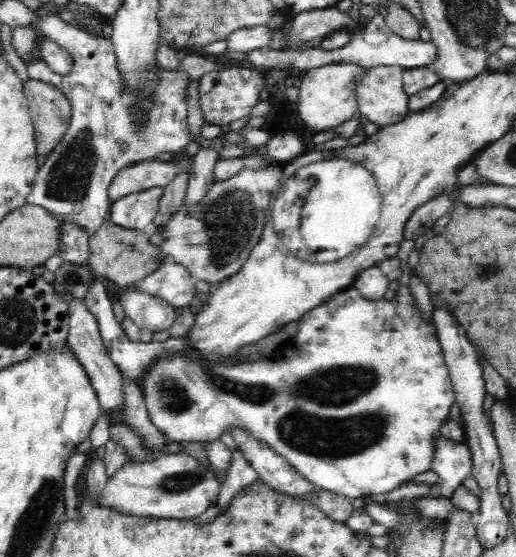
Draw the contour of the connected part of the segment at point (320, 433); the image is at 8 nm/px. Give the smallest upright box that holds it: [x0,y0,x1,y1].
[144,287,455,499]

